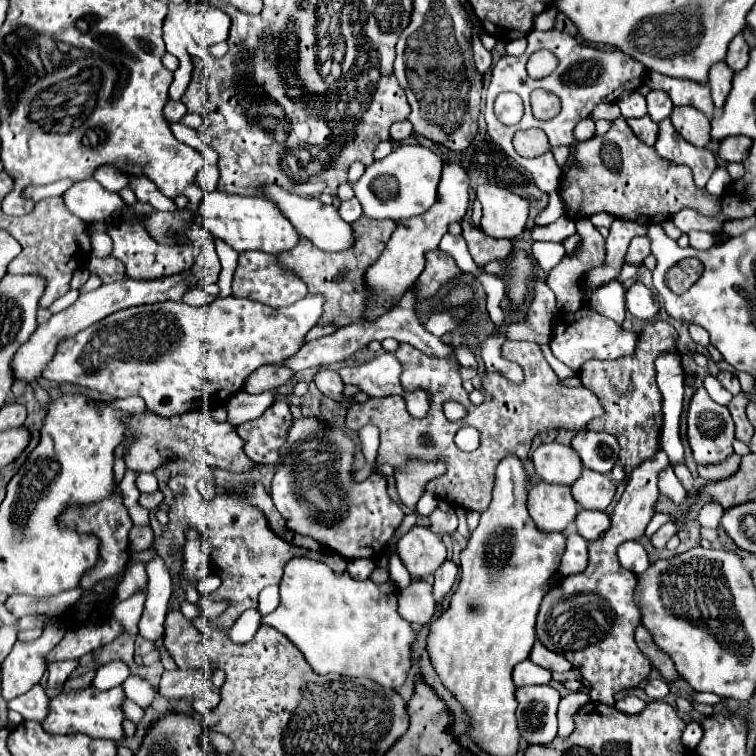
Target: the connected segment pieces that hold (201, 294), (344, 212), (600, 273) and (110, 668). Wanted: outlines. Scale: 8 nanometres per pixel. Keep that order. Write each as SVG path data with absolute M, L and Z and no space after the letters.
M192 290L192 292L188 292L182 300L184 300L186 304L190 304L190 306L200 308L200 306L208 306L214 298L212 298L212 296L208 296L204 290Z
M350 198L350 200L342 202L340 208L338 208L338 212L340 212L342 220L346 220L348 224L356 222L362 216L362 208L360 208L360 202L356 198Z
M614 220L610 234L606 238L606 258L604 258L604 266L600 268L592 268L588 272L584 272L578 278L578 286L586 284L592 288L600 288L608 282L614 282L620 276L620 270L624 266L624 254L628 250L628 244L634 236L644 236L646 228L636 224L636 222L626 222L626 220Z
M120 660L108 662L96 672L96 678L92 680L92 686L100 688L100 690L108 690L112 686L120 686L128 676L130 676L130 670L124 662L120 662Z

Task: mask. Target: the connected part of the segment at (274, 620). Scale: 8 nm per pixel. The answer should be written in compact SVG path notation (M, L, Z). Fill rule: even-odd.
M292 558L286 568L284 568L284 578L282 578L282 584L280 584L280 606L272 612L272 614L266 614L262 616L260 624L264 626L272 626L276 628L278 632L282 632L290 642L296 644L296 648L304 654L304 658L308 660L308 664L314 668L314 672L318 674L340 674L340 676L350 676L350 678L370 678L386 688L400 688L406 680L406 674L410 670L410 646L416 638L416 632L410 628L408 622L404 622L400 618L400 614L396 612L396 602L394 602L394 596L396 596L396 586L394 584L374 584L370 580L352 580L348 574L344 576L336 576L324 562L318 562L318 560L312 560L312 558Z

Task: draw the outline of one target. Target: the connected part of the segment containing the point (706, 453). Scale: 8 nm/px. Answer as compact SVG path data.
M700 386L696 388L692 400L690 400L690 408L688 408L688 444L692 448L692 456L696 462L708 462L708 464L716 464L726 460L734 450L732 450L732 440L734 440L734 422L732 416L728 412L726 406L718 406L708 392Z

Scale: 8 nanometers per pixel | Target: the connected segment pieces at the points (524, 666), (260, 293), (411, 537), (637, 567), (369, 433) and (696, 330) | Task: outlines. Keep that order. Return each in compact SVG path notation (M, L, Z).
M524 660L514 666L514 684L530 686L530 684L548 684L552 680L552 672L544 670L542 666L536 666L532 660Z
M240 252L238 254L238 266L234 270L234 296L238 298L248 298L260 304L266 304L270 308L286 308L290 304L294 304L296 300L304 298L308 294L308 288L304 284L304 280L294 274L292 270L284 268L278 262L276 254L266 254L266 252Z
M428 526L410 528L398 542L396 552L414 580L430 576L446 560L446 546Z
M630 540L630 542L624 542L618 546L618 562L622 568L626 568L634 574L642 574L650 566L646 550L636 540Z
M367 424L359 430L358 436L361 441L361 452L365 459L365 466L367 467L367 472L366 470L358 471L352 475L352 478L359 482L359 480L366 479L372 473L380 441L379 430L372 424Z
M690 324L690 336L696 344L702 344L702 346L708 346L710 340L708 340L708 332L696 324Z

